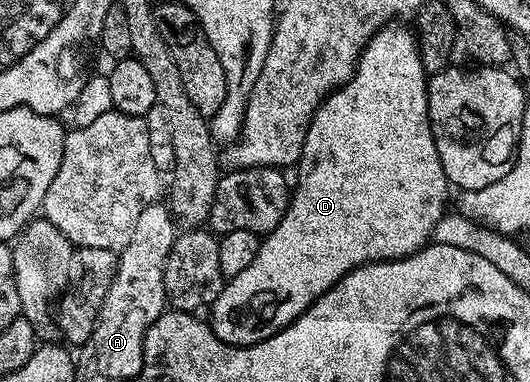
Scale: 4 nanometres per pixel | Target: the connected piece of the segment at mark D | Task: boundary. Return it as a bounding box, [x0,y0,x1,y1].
[210,24,450,346]

